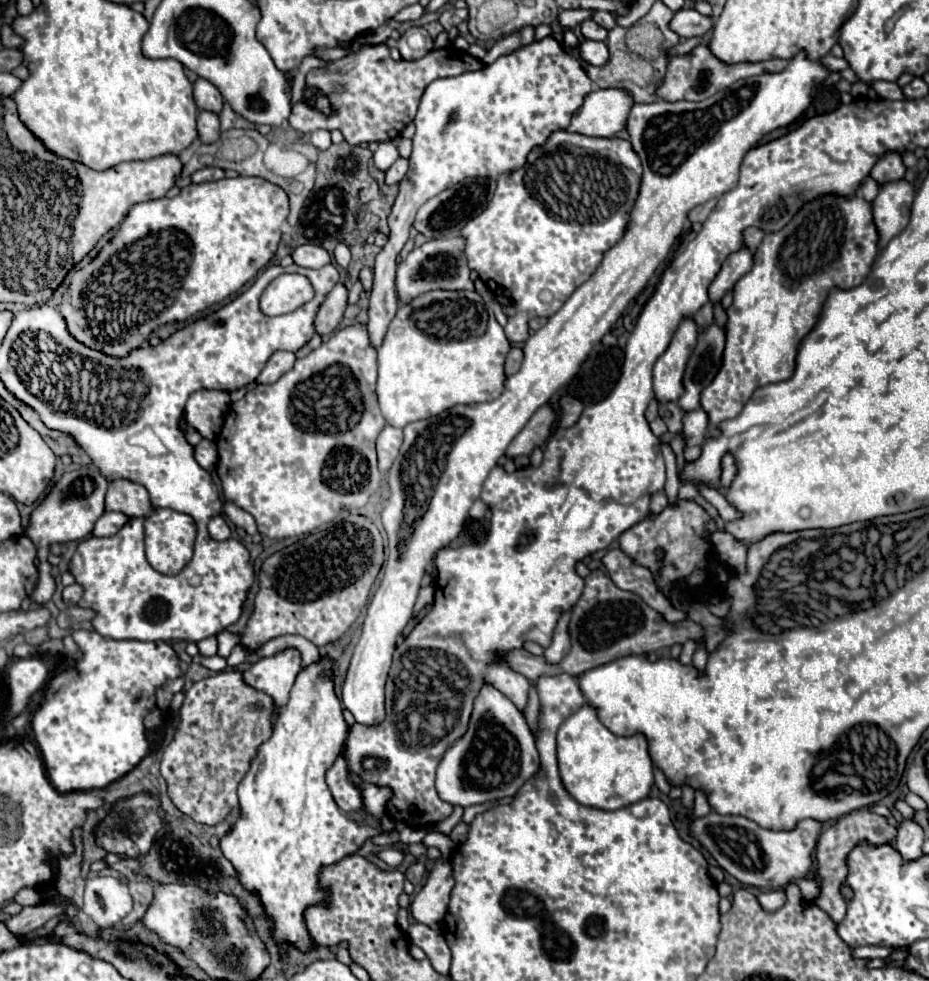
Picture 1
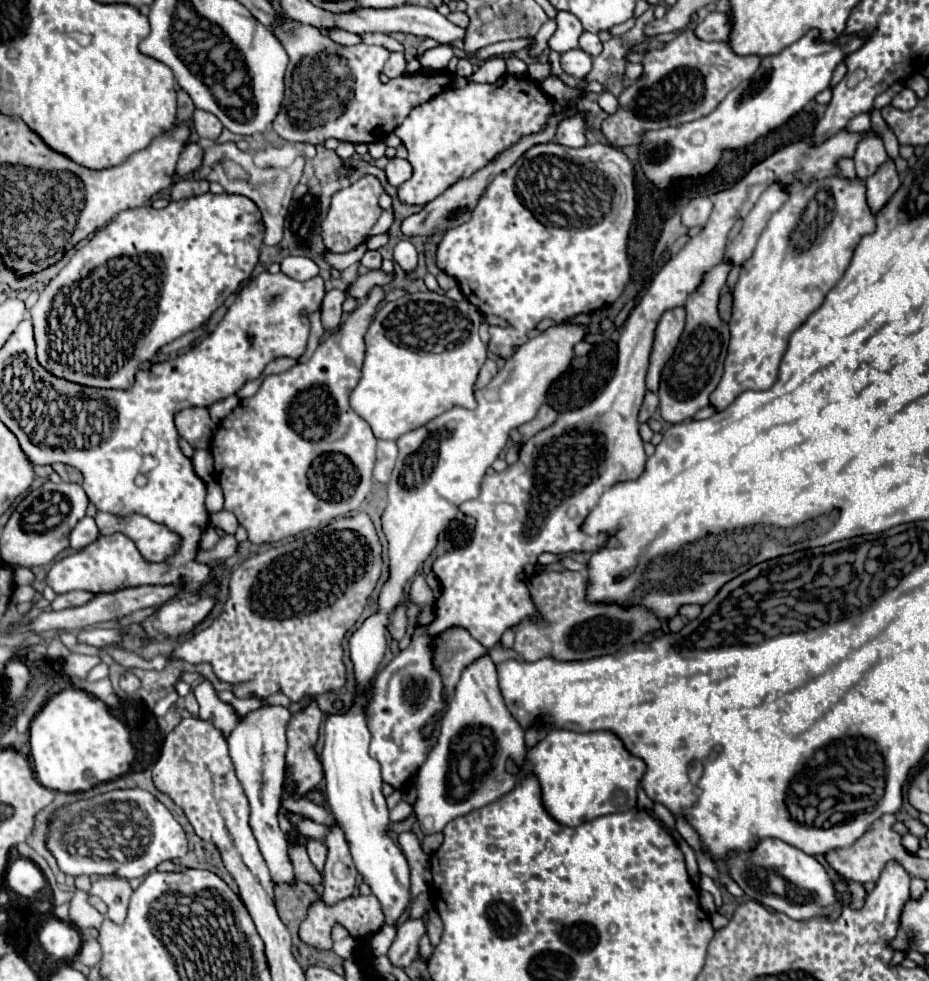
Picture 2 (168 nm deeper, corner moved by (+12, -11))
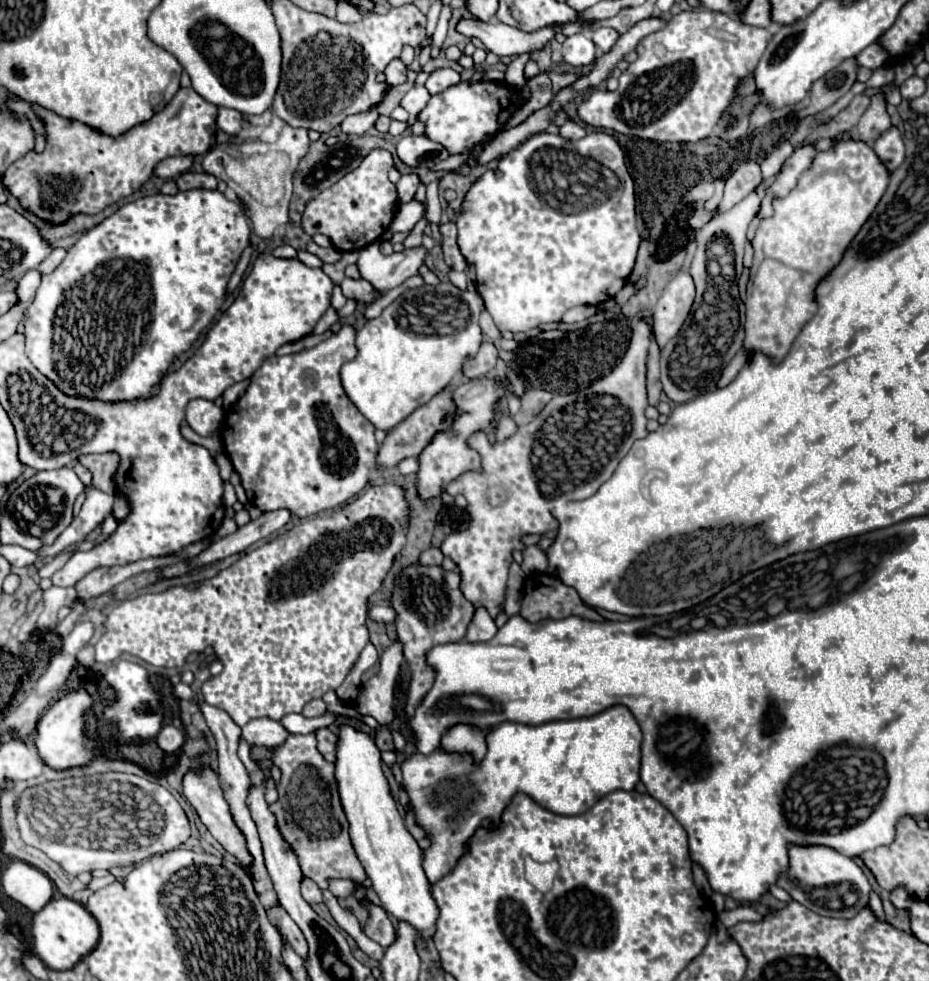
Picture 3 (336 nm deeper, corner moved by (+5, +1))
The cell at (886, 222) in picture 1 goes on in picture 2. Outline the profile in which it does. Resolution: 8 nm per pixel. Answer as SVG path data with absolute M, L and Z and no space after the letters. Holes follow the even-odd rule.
M888 159L872 177L866 179L866 199L872 215L878 215L880 207L892 199L892 195L898 191L900 179L894 169L892 159Z

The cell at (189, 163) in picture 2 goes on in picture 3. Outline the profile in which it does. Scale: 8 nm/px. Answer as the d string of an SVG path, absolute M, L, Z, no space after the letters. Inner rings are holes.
M169 157L169 159L163 159L163 163L155 165L155 171L153 171L153 177L161 177L161 179L171 179L171 177L177 177L185 171L189 171L189 167L193 165L193 157Z

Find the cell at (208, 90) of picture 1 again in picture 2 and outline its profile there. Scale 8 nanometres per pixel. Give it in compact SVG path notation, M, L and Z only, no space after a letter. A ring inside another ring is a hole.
M194 109L192 121L194 121L194 127L196 127L196 131L198 131L200 137L216 139L220 135L220 131L222 131L222 123L218 121L218 117L212 115L212 113L208 113L208 111Z

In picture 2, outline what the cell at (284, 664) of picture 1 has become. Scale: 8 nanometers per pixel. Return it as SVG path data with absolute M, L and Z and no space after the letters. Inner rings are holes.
M264 703L262 707L246 713L244 723L238 723L238 727L228 737L230 757L232 757L236 775L242 781L242 787L250 803L250 825L258 841L260 853L264 855L264 861L272 873L272 879L286 881L286 883L294 881L294 871L288 859L288 845L286 845L284 833L278 825L278 807L280 807L280 789L282 789L284 769L286 769L284 765L286 727L290 719L292 715L284 705Z

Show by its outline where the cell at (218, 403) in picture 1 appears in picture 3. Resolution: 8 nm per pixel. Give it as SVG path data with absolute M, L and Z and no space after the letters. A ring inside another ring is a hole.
M193 399L187 405L187 417L185 419L195 433L209 437L209 435L219 433L221 425L225 421L225 415L223 415L223 409L217 407L213 401Z

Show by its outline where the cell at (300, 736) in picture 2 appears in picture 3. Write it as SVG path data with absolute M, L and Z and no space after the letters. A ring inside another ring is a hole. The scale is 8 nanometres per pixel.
M317 729L315 731L317 735L317 747L321 751L321 755L327 759L327 761L335 761L335 747L337 747L337 735L329 729Z

